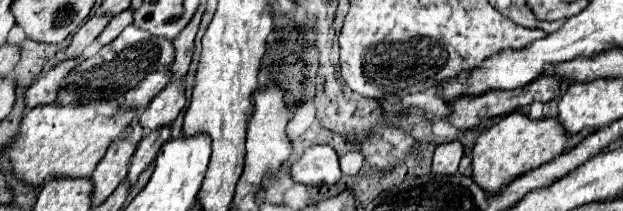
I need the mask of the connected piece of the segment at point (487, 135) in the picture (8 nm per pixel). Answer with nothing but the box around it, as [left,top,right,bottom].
[472,112,576,194]

